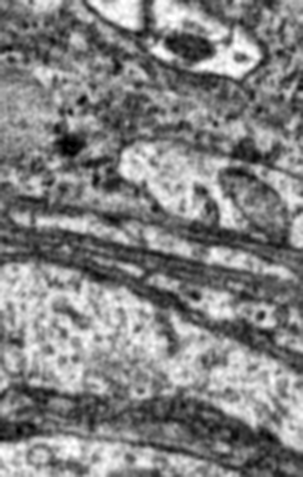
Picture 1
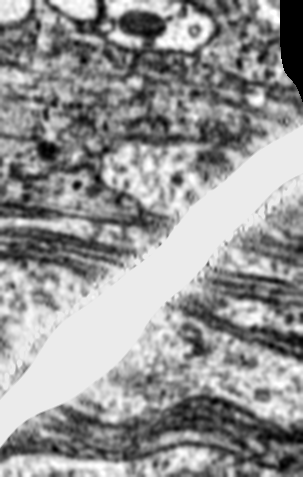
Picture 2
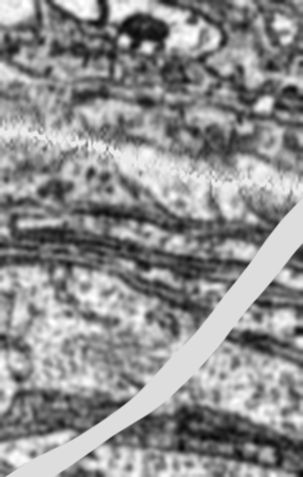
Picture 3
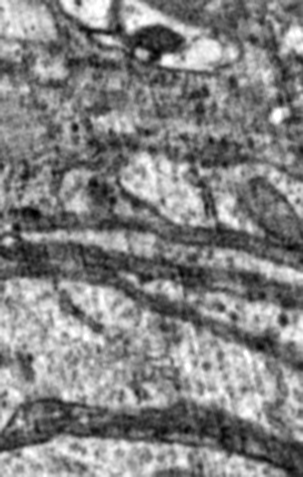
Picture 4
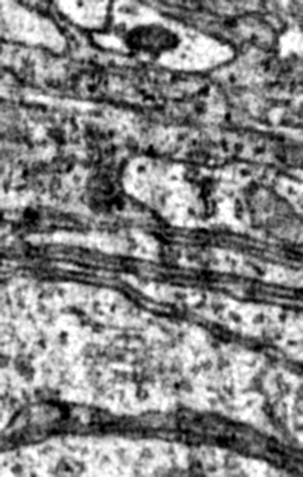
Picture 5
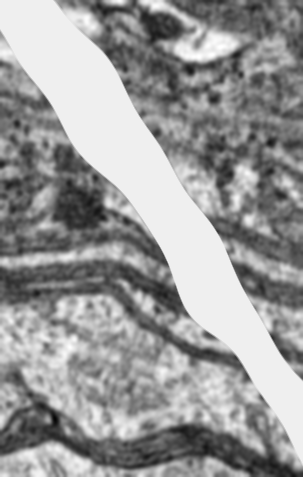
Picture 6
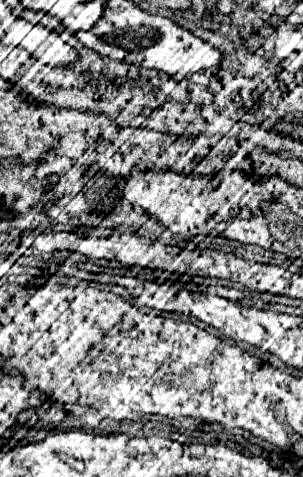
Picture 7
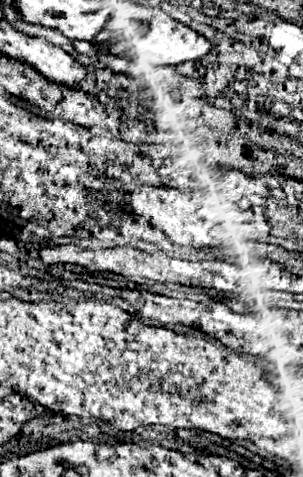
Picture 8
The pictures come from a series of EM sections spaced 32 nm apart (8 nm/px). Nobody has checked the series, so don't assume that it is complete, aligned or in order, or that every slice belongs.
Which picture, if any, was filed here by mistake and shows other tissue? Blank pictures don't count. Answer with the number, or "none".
none

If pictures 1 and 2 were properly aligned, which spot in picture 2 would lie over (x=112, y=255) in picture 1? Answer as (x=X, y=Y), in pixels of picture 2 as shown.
(x=94, y=252)

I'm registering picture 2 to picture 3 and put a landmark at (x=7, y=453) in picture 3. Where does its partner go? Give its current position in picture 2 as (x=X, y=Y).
(x=24, y=464)

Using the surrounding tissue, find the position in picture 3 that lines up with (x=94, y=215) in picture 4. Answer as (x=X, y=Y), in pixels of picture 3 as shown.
(x=91, y=204)

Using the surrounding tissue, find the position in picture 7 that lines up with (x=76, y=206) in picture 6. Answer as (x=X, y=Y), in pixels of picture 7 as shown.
(x=100, y=190)

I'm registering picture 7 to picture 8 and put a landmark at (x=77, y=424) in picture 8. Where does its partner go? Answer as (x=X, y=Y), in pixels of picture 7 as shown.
(x=73, y=414)

